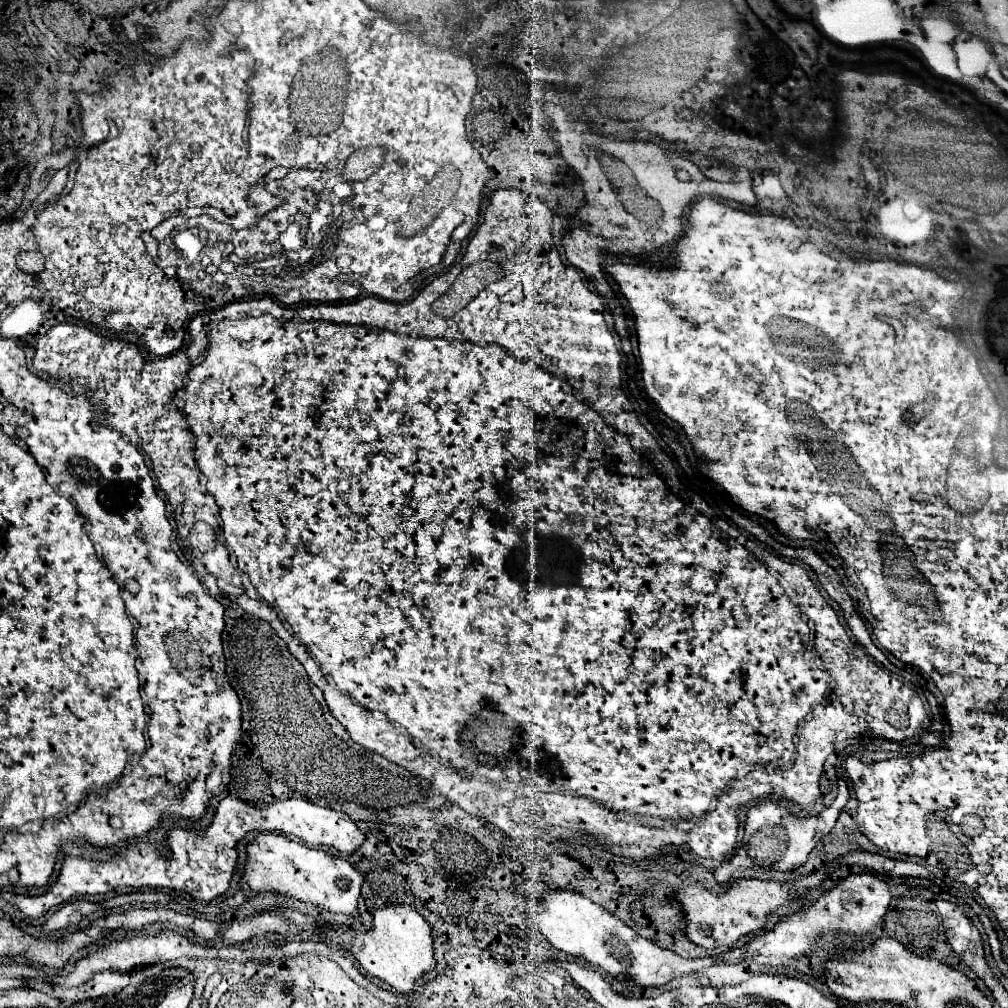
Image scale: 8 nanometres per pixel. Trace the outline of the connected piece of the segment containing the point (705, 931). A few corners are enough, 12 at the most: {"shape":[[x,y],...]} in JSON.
{"shape":[[736,880],[724,894],[676,894],[688,938],[732,946],[764,930],[796,896],[778,882]]}

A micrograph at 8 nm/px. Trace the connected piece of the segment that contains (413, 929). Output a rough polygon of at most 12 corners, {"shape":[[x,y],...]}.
{"shape":[[410,906],[373,912],[350,948],[400,994],[436,968],[428,922]]}

